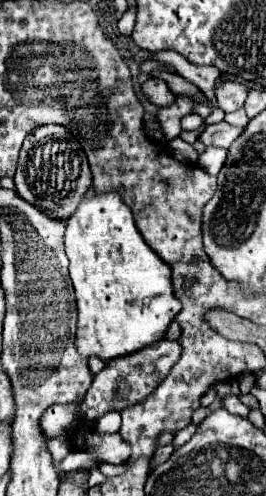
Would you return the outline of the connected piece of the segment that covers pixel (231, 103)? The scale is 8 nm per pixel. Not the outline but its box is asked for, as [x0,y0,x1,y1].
[214,81,248,113]

